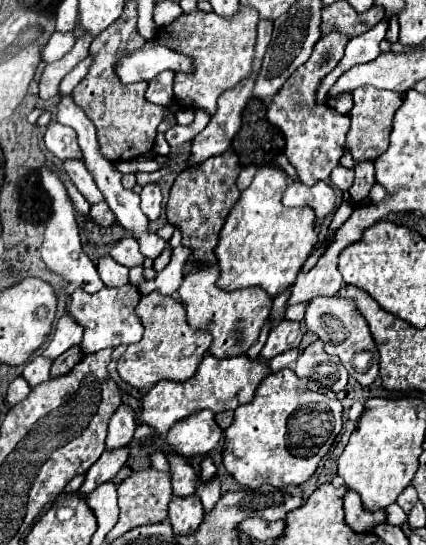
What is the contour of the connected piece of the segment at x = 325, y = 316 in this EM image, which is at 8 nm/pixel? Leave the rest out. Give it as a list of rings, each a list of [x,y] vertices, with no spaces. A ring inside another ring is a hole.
[[[315,297],[307,303],[305,311],[305,325],[313,331],[323,343],[325,353],[337,355],[343,367],[349,371],[353,379],[357,379],[363,387],[369,387],[379,375],[379,351],[371,337],[369,325],[365,317],[359,313],[357,305],[351,299],[341,297]]]

